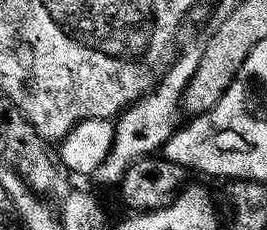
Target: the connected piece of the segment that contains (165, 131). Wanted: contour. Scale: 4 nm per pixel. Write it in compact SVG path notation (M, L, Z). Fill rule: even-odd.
M205 30L193 37L182 48L181 54L165 74L163 72L160 75L158 83L118 115L114 121L112 148L108 150L102 164L93 170L92 181L95 180L101 186L114 187L132 163L154 155L164 147L165 142L176 130L179 120L177 118L181 116L182 94L186 90L188 80L199 68L200 57L203 56L207 40L211 40L212 34L212 31Z

